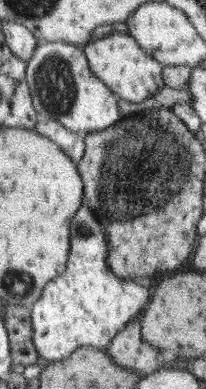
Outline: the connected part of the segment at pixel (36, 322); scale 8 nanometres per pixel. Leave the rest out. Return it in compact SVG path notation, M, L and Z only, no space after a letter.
M84 203L79 208L71 234L71 264L31 306L35 348L44 364L66 360L82 347L107 350L127 322L147 308L151 298L148 282L124 279L109 268L107 234L89 205Z

